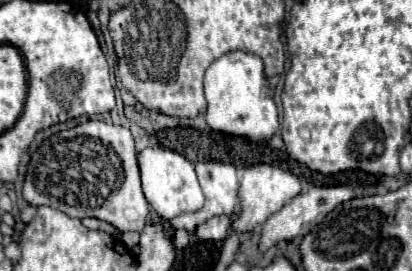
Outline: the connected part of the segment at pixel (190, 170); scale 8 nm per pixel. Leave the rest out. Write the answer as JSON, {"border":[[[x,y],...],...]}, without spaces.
{"border":[[[150,147],[144,149],[138,155],[140,173],[142,173],[142,189],[156,213],[160,213],[162,219],[172,219],[182,213],[198,211],[204,205],[204,193],[198,185],[194,165],[180,153],[162,149],[162,147]]]}

